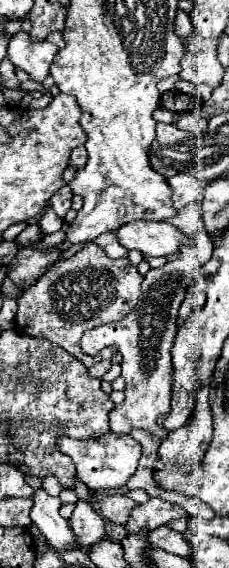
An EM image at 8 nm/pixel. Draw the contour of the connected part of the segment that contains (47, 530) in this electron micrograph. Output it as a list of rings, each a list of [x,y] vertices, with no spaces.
[[[38,488],[34,490],[32,500],[34,506],[30,510],[30,518],[38,526],[38,530],[46,536],[46,540],[58,550],[62,550],[66,544],[74,544],[74,534],[68,520],[64,520],[58,514],[62,506],[60,498],[50,496],[44,488]]]

